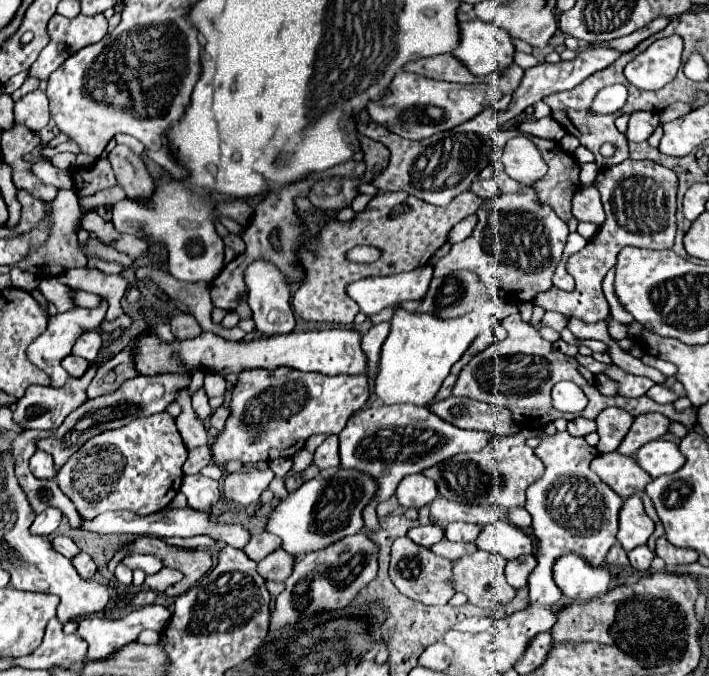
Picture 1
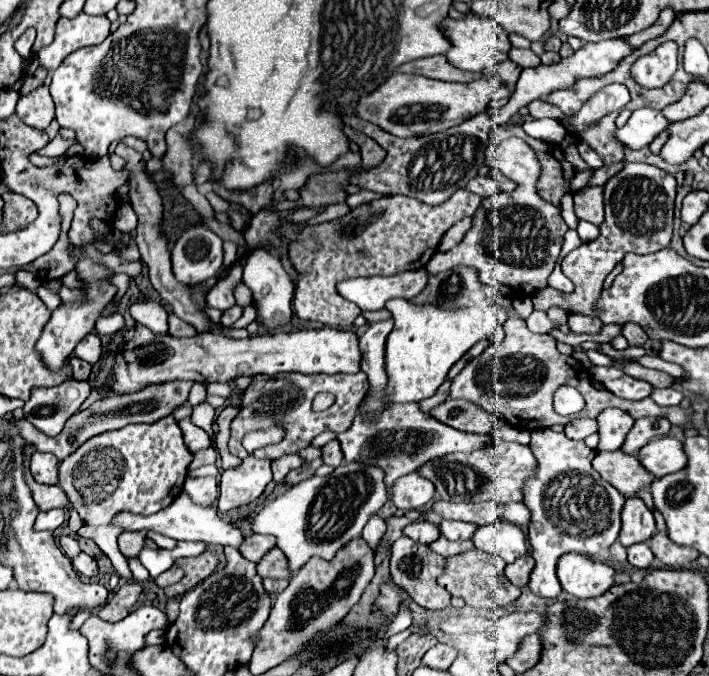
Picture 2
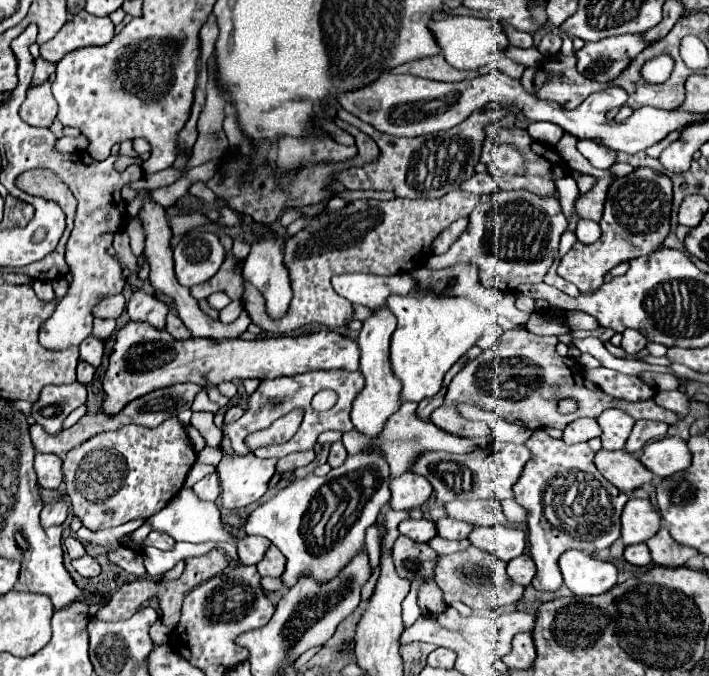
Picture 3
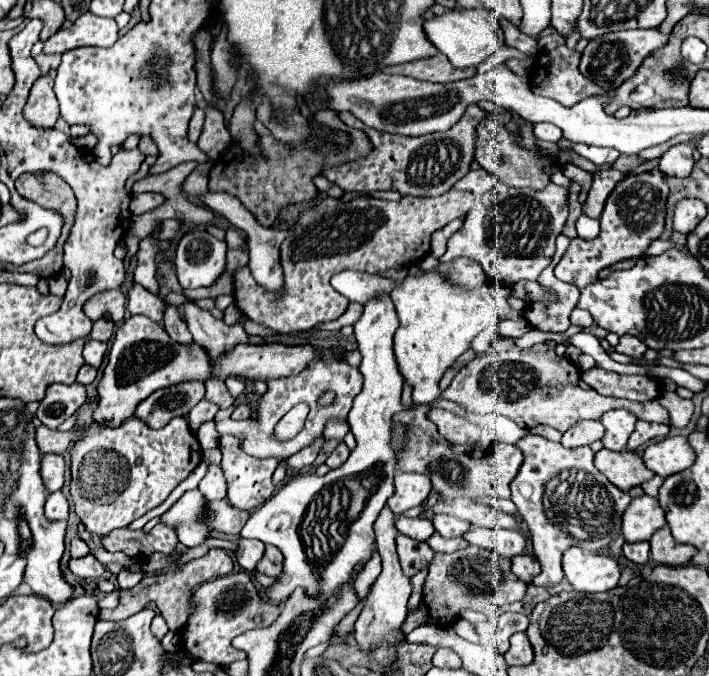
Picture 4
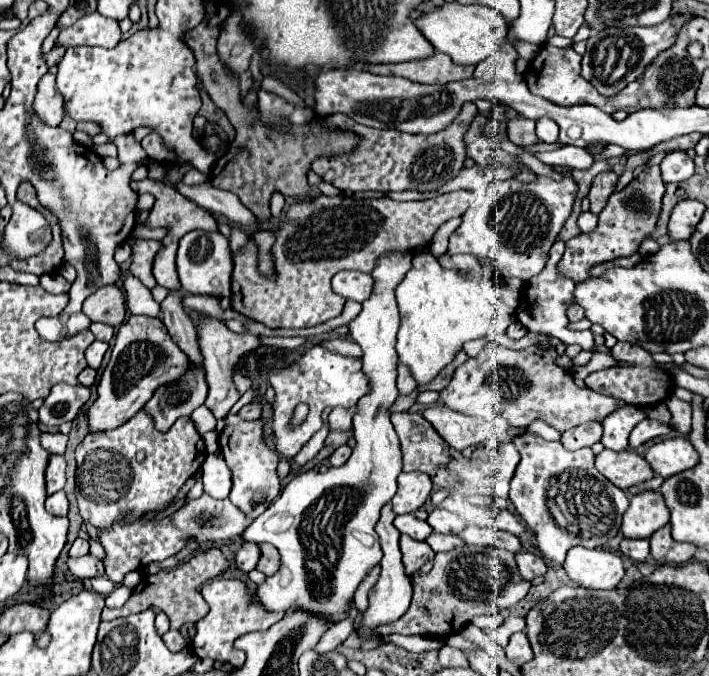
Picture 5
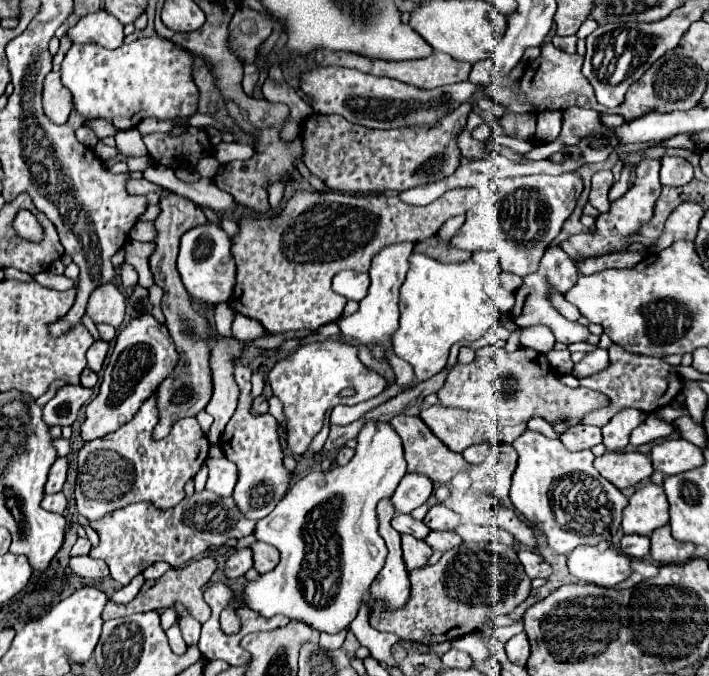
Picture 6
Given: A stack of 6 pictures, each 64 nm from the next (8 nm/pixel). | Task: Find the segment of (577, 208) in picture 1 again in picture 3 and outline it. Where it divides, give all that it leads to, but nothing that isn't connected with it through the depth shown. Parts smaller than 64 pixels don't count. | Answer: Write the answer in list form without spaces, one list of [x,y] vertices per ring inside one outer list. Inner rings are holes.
[[[594,170],[594,176],[598,178],[598,184],[580,194],[576,200],[576,214],[580,218],[588,218],[594,222],[602,220],[602,210],[604,210],[604,198],[606,198],[606,190],[610,186],[610,172],[608,170]]]

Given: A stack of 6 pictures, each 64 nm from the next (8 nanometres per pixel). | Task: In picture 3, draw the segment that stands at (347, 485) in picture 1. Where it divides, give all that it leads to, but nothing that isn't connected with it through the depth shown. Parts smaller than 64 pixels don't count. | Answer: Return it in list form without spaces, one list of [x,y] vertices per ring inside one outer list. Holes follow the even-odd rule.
[[[360,452],[356,456],[348,456],[346,462],[338,468],[332,468],[328,476],[316,478],[306,476],[302,480],[294,480],[290,486],[282,488],[274,498],[260,504],[246,520],[248,534],[260,534],[270,538],[276,548],[286,548],[286,572],[282,580],[286,586],[294,586],[300,574],[310,574],[318,582],[326,582],[338,574],[350,558],[364,548],[364,532],[370,524],[376,522],[380,510],[390,500],[390,470],[386,460],[378,452]]]

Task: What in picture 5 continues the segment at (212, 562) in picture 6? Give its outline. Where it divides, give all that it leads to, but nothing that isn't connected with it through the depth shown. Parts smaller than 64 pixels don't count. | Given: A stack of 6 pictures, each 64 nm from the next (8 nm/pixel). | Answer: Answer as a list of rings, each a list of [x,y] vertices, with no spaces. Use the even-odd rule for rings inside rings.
[[[210,548],[208,552],[202,552],[202,554],[196,554],[192,556],[188,562],[176,566],[174,570],[162,570],[158,574],[152,574],[148,576],[146,580],[142,580],[132,596],[128,598],[128,602],[122,606],[122,608],[104,608],[102,610],[102,620],[114,620],[114,618],[122,618],[122,616],[130,616],[134,612],[140,612],[140,610],[146,610],[150,606],[156,606],[158,610],[162,610],[168,618],[170,618],[170,626],[174,630],[180,630],[184,624],[188,622],[196,622],[200,620],[206,612],[208,612],[208,604],[200,598],[200,588],[210,582],[212,578],[224,574],[226,570],[230,568],[230,562],[228,558],[218,550],[218,548]]]

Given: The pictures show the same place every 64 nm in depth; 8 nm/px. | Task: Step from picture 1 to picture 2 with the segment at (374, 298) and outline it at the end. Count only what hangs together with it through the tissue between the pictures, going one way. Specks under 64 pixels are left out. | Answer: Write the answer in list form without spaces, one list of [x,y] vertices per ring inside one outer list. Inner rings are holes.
[[[408,270],[394,276],[370,276],[370,278],[350,278],[338,284],[338,292],[360,306],[360,310],[382,310],[388,300],[416,298],[428,280],[428,270]]]

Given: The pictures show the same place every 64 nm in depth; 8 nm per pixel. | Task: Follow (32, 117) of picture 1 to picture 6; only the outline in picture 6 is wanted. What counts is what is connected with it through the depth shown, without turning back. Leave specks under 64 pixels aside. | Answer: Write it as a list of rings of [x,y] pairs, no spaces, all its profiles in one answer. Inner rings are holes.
[[[50,72],[44,80],[42,108],[44,108],[44,114],[48,116],[48,120],[52,120],[54,124],[66,124],[68,114],[72,112],[72,96],[60,84],[58,72]]]

